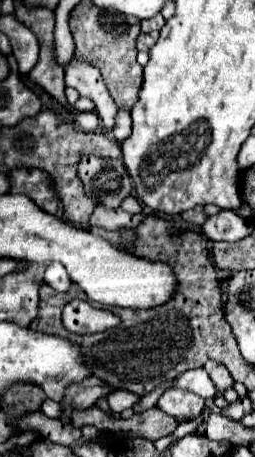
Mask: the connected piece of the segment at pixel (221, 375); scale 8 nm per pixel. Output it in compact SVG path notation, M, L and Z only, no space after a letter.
M208 361L206 363L206 367L204 367L206 371L208 371L208 375L210 375L210 379L214 381L214 385L216 385L216 389L220 391L220 393L224 393L228 387L232 387L232 383L234 383L234 379L232 379L232 375L228 373L228 369L222 365L222 363L216 363L216 361Z

